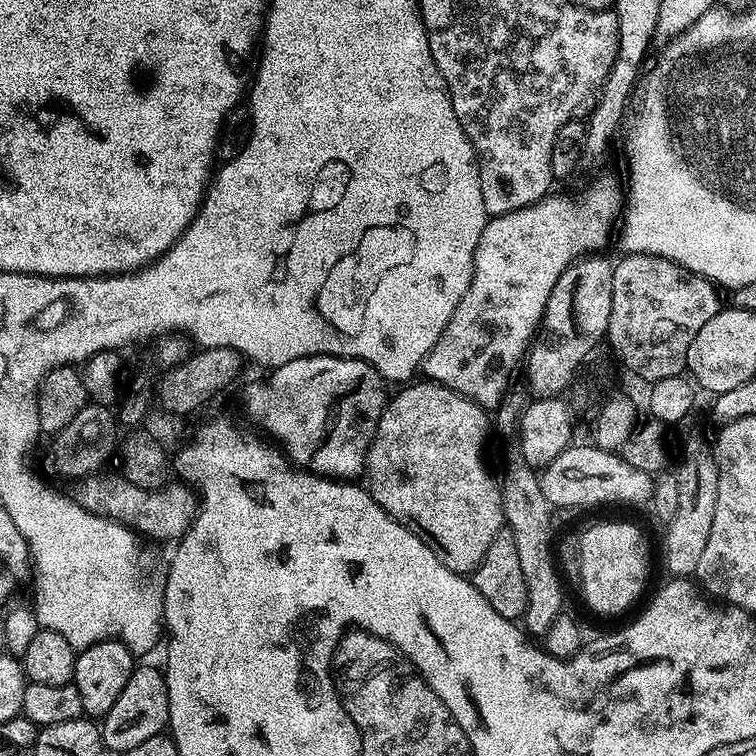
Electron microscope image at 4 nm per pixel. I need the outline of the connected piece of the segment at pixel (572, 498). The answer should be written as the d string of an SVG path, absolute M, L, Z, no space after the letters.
M588 442L578 444L558 454L558 458L539 473L542 494L553 509L592 508L595 504L647 505L651 501L653 473L635 469L615 452L607 452Z

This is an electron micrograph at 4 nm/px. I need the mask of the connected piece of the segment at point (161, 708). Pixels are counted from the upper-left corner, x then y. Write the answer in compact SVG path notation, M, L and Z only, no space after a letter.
M148 664L141 668L140 665L133 667L130 682L126 682L122 694L118 694L118 702L114 702L102 718L100 733L105 749L109 753L122 754L126 750L134 750L134 746L146 742L146 738L161 735L168 728L169 710L168 683L164 681L164 672Z

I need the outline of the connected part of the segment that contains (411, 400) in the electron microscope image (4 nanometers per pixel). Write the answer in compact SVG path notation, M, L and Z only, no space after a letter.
M435 382L416 383L401 387L404 389L384 405L376 436L368 447L366 487L386 514L393 516L434 550L442 566L461 574L471 574L482 558L486 558L490 542L494 542L505 527L500 484L484 461L490 416L479 404L446 386Z

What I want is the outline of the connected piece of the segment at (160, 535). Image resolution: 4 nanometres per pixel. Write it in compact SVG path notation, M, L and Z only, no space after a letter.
M123 475L89 476L79 485L78 499L80 504L94 514L108 520L117 520L127 524L137 533L150 536L154 540L177 541L191 527L192 519L198 511L198 496L189 485L183 482L169 483L167 488L149 490L134 486Z

